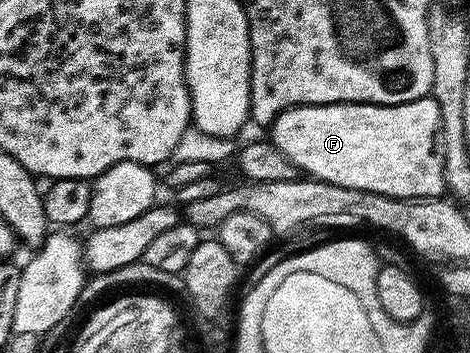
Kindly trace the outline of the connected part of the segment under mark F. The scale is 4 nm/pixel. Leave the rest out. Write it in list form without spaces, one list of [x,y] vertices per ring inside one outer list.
[[[428,94],[410,100],[404,104],[306,104],[296,108],[287,108],[269,126],[269,139],[272,144],[299,168],[300,173],[308,177],[324,180],[337,186],[349,186],[357,190],[369,190],[377,194],[395,196],[398,200],[433,200],[444,195],[447,183],[445,182],[445,162],[443,161],[443,135],[441,134],[441,110],[437,110],[435,97]]]

